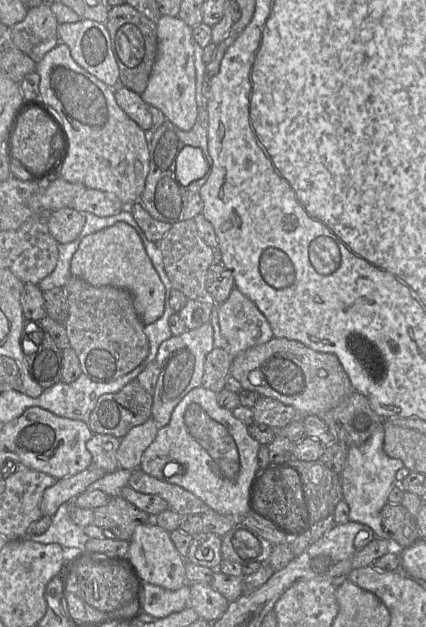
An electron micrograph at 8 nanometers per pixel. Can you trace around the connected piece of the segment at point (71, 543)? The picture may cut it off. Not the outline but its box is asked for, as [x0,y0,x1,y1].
[26,503,88,554]

